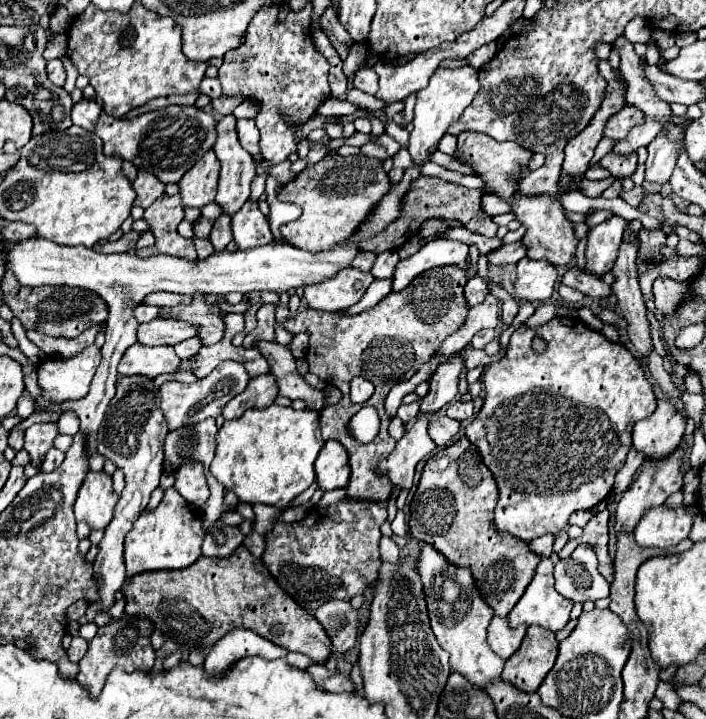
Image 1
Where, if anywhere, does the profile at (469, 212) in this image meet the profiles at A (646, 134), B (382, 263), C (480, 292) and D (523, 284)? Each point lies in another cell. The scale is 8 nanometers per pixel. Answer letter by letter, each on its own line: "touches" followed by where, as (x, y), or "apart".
A: apart
B: touches (387, 250)
C: apart
D: apart

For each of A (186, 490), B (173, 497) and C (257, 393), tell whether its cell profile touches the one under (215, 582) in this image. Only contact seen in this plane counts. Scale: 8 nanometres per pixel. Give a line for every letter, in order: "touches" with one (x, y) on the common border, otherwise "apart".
A: apart
B: touches (165, 569)
C: apart

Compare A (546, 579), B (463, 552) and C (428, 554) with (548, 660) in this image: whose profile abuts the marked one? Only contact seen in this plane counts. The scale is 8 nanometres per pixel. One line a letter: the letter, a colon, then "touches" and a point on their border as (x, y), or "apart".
A: touches (542, 627)
B: apart
C: touches (502, 669)

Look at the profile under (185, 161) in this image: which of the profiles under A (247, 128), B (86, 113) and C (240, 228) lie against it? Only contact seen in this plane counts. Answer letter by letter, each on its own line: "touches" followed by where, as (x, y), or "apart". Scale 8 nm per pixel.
A: apart
B: touches (97, 121)
C: apart

